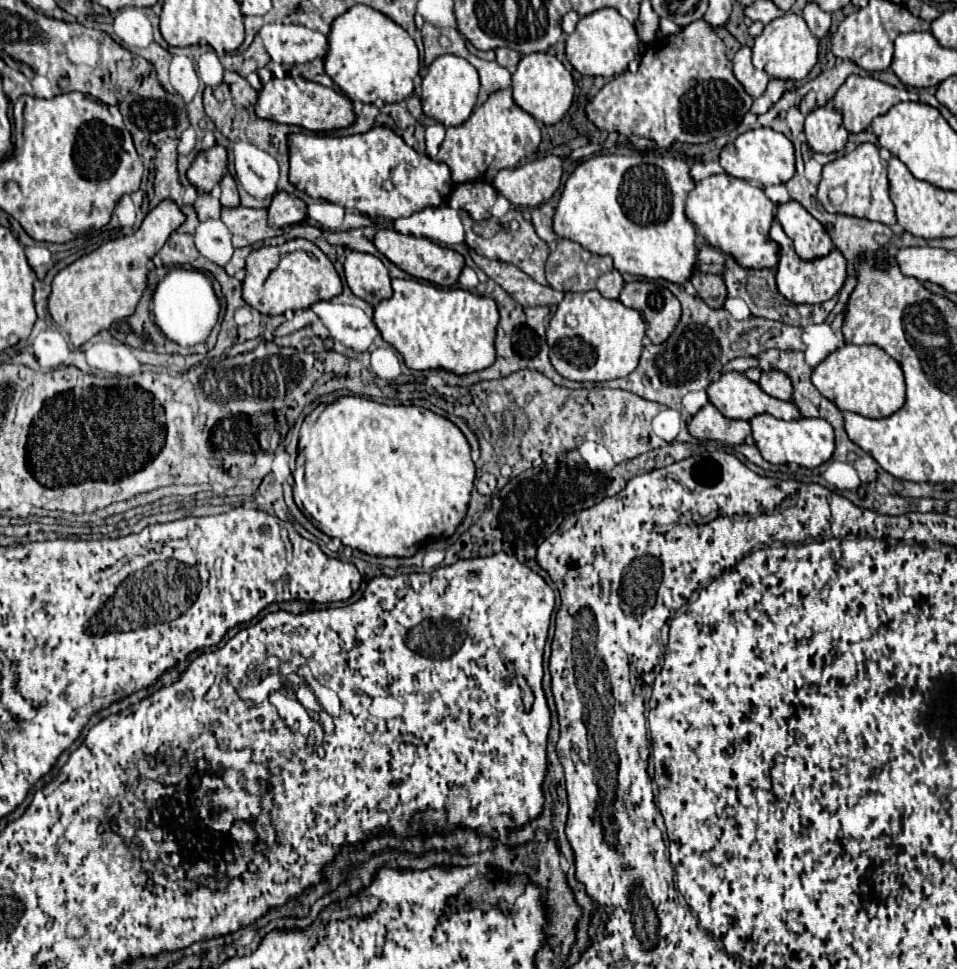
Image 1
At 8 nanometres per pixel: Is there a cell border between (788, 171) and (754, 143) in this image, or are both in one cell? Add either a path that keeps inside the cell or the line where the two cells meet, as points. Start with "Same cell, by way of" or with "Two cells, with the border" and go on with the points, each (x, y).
Same cell, by way of (764, 166)

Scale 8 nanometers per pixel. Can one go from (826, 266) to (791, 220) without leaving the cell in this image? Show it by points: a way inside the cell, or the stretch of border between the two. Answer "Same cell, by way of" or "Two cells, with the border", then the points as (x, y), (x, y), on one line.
Two cells, with the border (775, 219), (779, 220), (785, 233), (792, 239), (797, 255), (805, 261), (814, 261), (815, 259), (826, 257), (834, 248)

